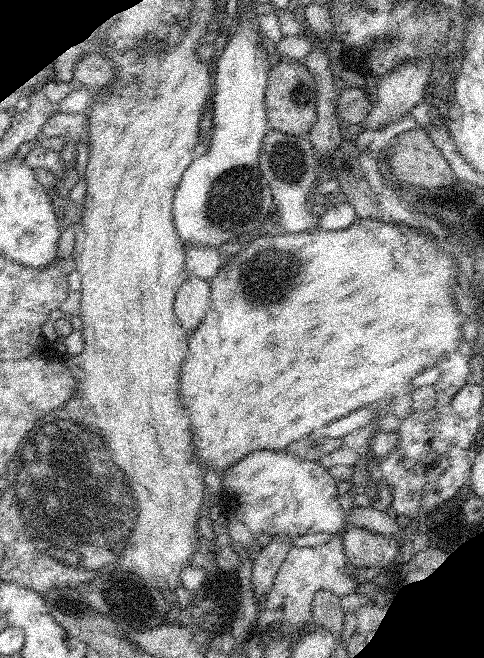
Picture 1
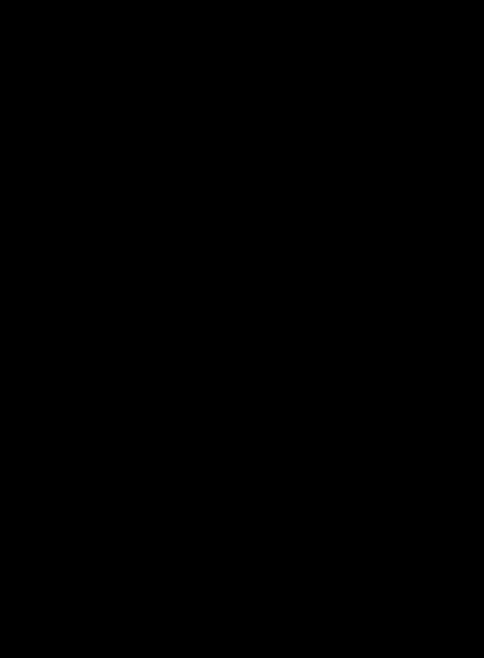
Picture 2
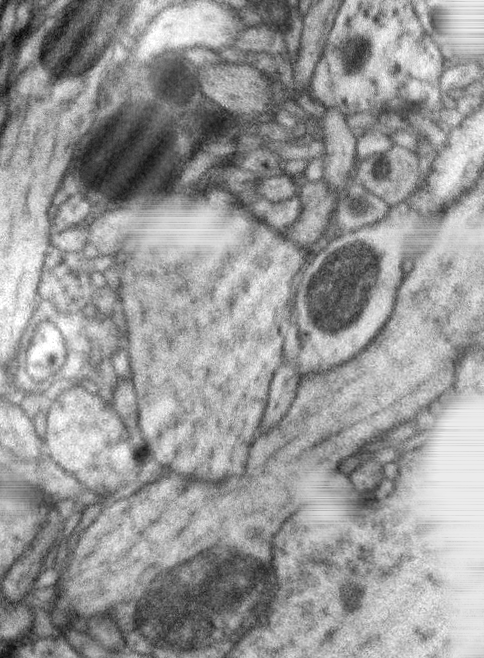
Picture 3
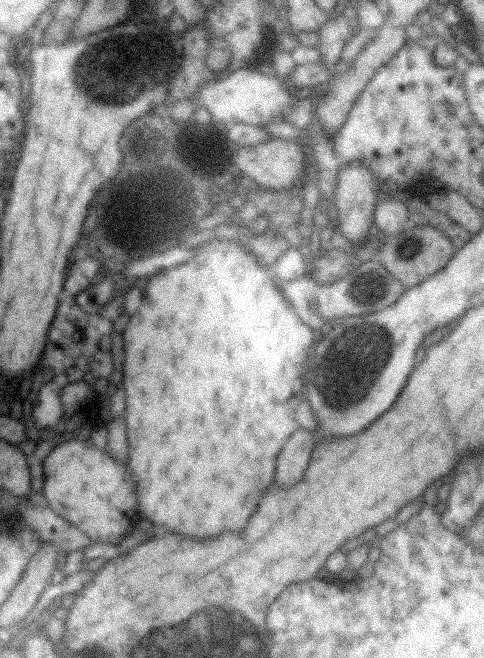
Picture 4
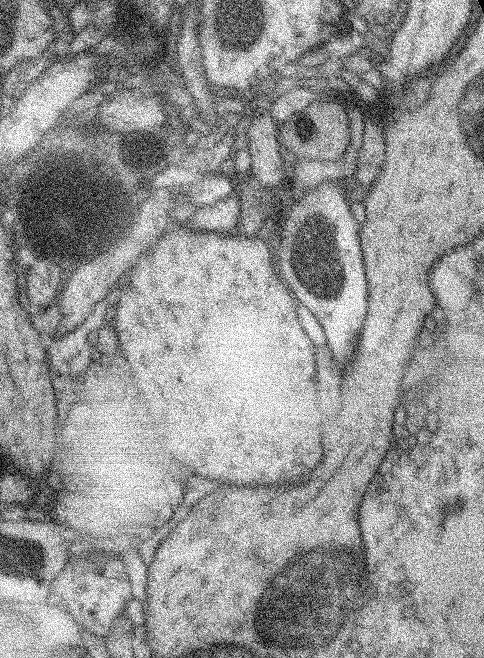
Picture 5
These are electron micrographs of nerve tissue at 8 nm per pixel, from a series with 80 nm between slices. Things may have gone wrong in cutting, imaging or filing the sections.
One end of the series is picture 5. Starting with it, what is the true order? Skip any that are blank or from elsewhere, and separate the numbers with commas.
5, 3, 4, 1

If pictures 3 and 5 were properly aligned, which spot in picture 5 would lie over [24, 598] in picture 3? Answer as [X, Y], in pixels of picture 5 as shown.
[132, 647]

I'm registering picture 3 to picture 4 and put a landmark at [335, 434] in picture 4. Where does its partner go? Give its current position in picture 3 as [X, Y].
[326, 351]

